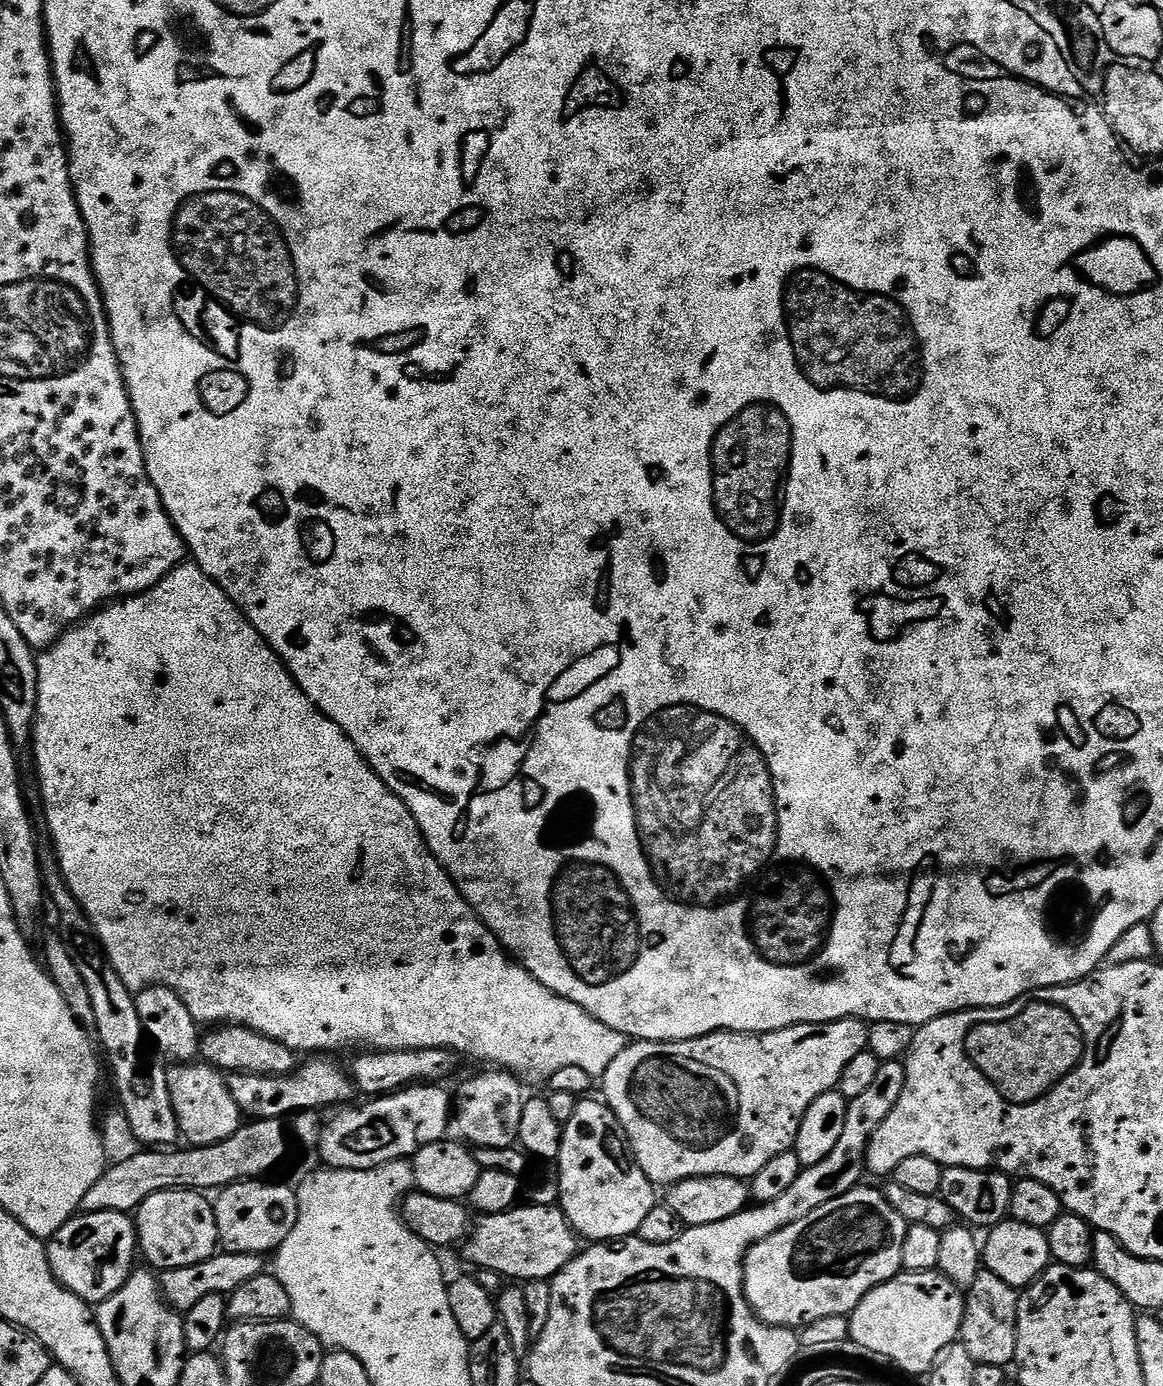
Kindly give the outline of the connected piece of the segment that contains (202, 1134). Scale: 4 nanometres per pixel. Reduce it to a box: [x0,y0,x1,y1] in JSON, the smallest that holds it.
[167,1062,242,1147]

